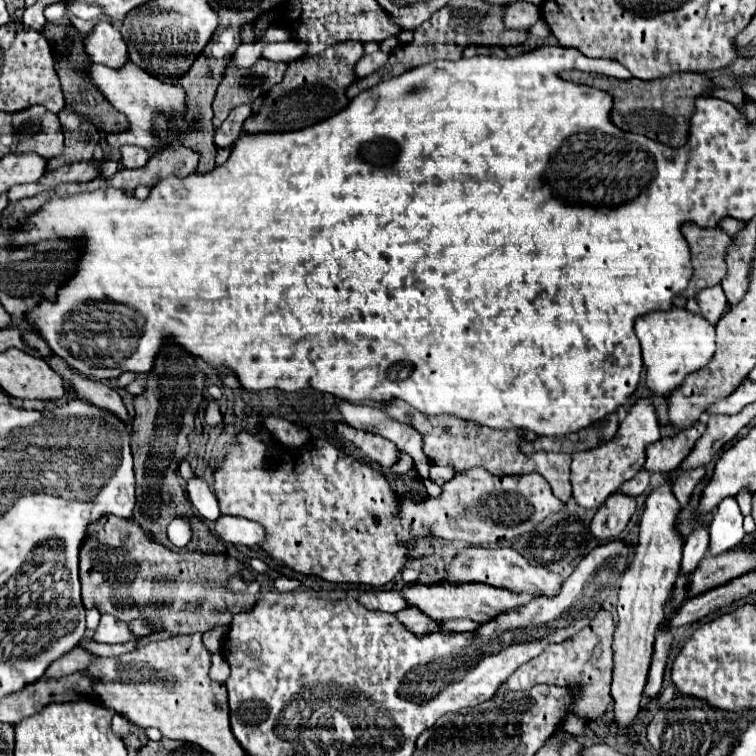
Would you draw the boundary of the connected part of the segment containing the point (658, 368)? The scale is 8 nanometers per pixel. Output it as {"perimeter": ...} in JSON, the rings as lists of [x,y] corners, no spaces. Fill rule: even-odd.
{"perimeter":[[[673,307],[671,311],[655,311],[637,319],[635,333],[641,341],[645,363],[645,385],[657,395],[671,395],[685,377],[701,371],[715,355],[715,327],[701,315]]]}

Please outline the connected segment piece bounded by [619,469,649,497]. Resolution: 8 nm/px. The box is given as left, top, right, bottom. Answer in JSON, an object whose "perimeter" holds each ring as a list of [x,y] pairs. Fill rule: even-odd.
{"perimeter":[[[641,469],[641,473],[637,473],[637,477],[625,481],[625,485],[621,485],[619,491],[629,495],[629,497],[637,497],[637,495],[645,493],[647,485],[649,485],[649,473],[645,469]]]}

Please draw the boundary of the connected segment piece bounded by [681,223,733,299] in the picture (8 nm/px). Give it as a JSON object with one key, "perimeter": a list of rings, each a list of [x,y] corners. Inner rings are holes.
{"perimeter":[[[695,223],[683,225],[683,235],[691,247],[691,261],[693,261],[693,279],[689,287],[681,293],[683,299],[697,295],[705,287],[719,285],[727,273],[725,253],[733,237],[729,237],[723,229],[701,229]]]}

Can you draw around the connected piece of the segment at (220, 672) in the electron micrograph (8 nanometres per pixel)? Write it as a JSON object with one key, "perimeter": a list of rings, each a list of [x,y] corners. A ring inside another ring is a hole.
{"perimeter":[[[221,653],[211,655],[211,671],[209,671],[213,681],[223,683],[229,677],[229,663],[225,661],[225,657]]]}

